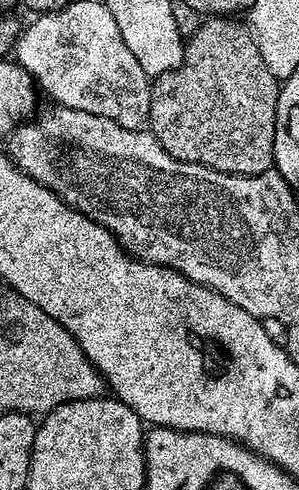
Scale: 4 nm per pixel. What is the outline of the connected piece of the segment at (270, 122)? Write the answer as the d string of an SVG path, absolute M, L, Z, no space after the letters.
M209 16L200 23L194 35L187 37L182 62L174 70L152 80L152 101L150 102L148 124L152 135L158 138L158 142L166 150L166 154L170 154L175 160L181 160L187 164L201 164L231 176L257 176L263 172L271 172L274 168L274 130L276 129L276 111L278 110L281 81L276 80L274 74L270 74L270 66L266 66L266 62L262 62L262 50L258 50L256 40L252 37L251 27L244 22L239 24L236 20L239 19L227 16Z

